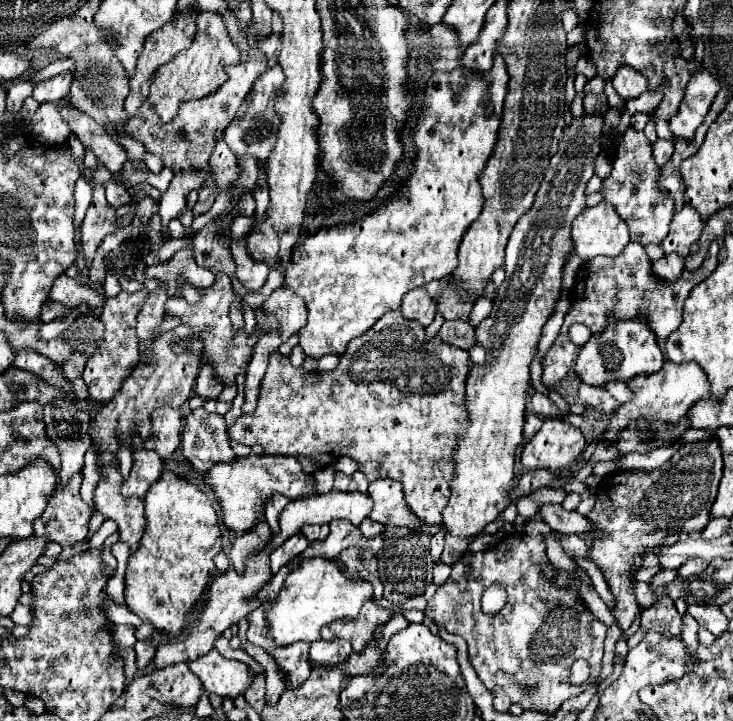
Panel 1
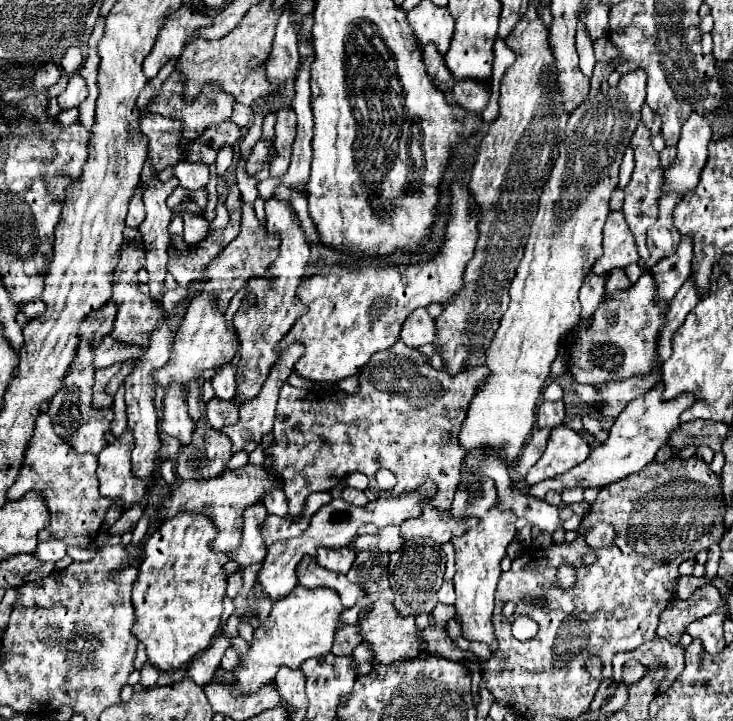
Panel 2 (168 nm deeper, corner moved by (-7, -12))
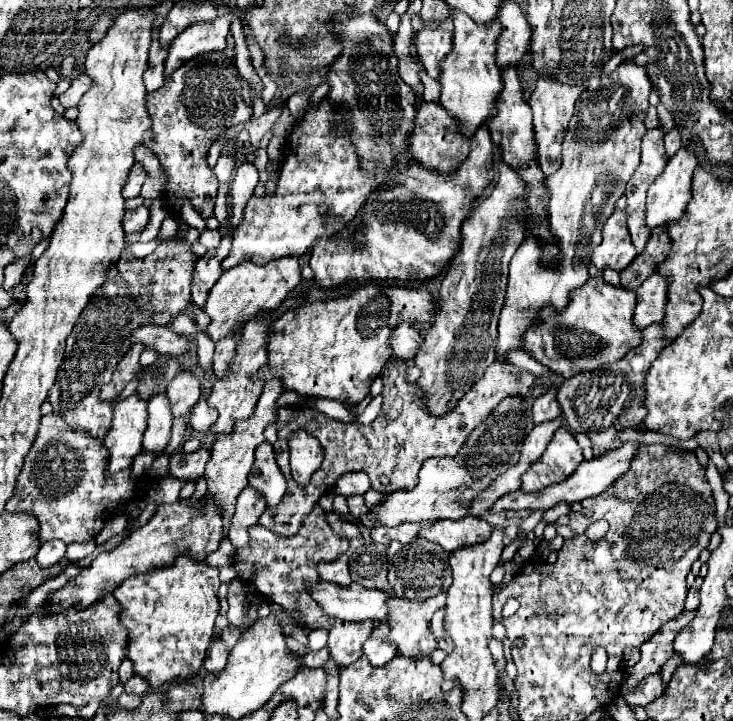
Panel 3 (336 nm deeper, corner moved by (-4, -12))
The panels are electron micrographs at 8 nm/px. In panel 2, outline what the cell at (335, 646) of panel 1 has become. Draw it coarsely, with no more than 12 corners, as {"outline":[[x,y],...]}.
{"outline":[[369,644],[353,650],[361,674],[369,674],[375,652]]}

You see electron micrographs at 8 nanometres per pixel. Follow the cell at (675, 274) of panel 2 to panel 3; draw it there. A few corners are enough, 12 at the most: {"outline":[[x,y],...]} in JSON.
{"outline":[[654,272],[636,290],[640,330],[664,318],[670,276]]}

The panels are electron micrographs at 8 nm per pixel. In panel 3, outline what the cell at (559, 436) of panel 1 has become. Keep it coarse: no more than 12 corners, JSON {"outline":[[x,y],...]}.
{"outline":[[558,428],[522,476],[522,492],[568,478],[584,460],[574,434]]}

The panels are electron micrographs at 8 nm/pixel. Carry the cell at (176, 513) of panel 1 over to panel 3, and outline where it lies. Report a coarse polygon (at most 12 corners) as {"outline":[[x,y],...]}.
{"outline":[[180,554],[114,590],[150,686],[190,678],[218,616],[218,568]]}

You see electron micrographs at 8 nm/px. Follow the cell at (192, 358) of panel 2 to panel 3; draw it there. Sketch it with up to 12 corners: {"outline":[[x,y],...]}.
{"outline":[[296,258],[230,268],[212,286],[204,330],[242,332],[250,310],[276,310],[300,282]]}

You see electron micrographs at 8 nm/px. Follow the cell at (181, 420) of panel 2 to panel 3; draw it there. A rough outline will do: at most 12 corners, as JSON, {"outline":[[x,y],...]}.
{"outline":[[182,370],[168,384],[172,416],[188,414],[200,398],[200,382]]}

